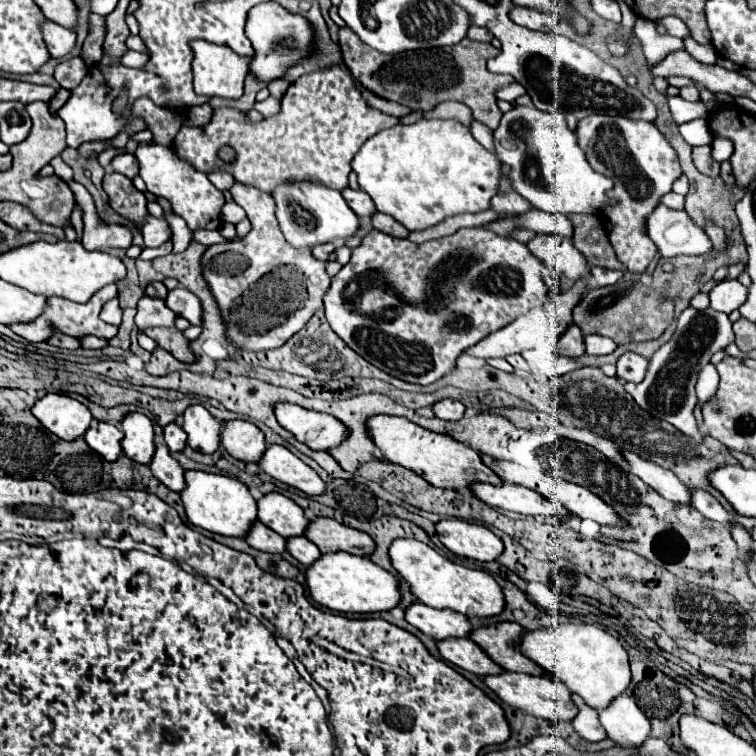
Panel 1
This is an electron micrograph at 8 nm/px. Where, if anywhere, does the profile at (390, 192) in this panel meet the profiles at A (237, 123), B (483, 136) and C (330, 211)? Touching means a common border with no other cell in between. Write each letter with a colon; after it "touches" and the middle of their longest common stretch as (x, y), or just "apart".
A: touches (366, 140)
B: touches (479, 142)
C: apart

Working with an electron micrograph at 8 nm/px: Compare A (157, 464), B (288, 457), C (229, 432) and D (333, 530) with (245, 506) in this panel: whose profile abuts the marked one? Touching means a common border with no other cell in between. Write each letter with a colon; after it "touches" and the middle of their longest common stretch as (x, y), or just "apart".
A: touches (183, 480)
B: apart
C: apart
D: apart

